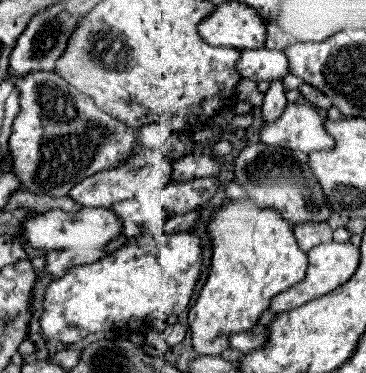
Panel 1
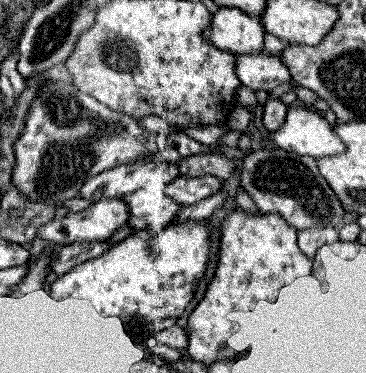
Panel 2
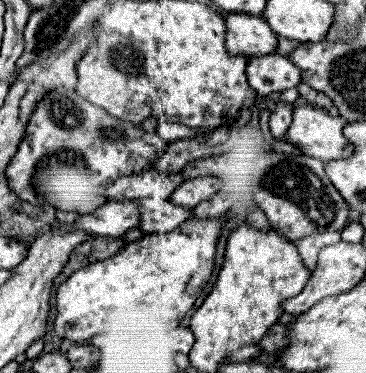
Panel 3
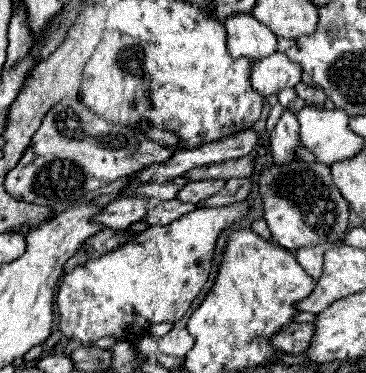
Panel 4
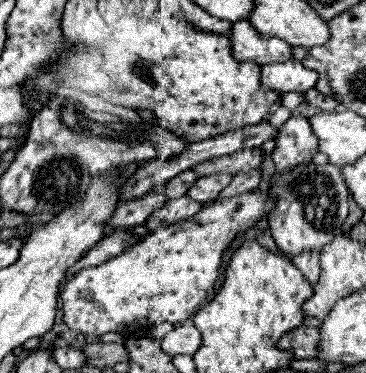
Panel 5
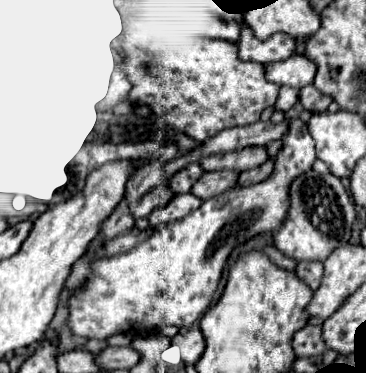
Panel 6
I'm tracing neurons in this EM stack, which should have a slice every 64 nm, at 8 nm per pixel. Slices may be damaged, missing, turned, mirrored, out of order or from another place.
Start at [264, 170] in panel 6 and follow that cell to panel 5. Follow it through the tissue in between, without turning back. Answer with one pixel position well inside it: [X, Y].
[240, 185]

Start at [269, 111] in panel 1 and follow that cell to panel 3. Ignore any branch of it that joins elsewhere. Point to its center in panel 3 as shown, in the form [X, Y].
[281, 117]

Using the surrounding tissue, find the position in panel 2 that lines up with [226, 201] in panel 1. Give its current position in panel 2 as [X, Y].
[226, 200]

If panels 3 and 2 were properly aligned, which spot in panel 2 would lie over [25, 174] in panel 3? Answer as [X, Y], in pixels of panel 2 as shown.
[28, 177]

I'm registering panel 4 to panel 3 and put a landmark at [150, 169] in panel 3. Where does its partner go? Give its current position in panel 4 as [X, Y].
[146, 173]

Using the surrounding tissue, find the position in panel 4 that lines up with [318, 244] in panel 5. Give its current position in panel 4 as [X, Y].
[323, 251]

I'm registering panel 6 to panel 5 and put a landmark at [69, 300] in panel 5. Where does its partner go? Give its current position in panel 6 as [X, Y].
[69, 301]

